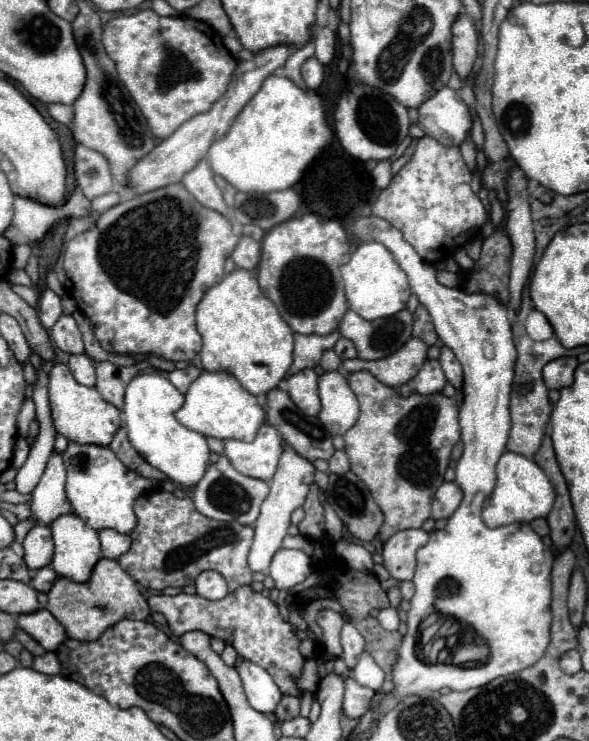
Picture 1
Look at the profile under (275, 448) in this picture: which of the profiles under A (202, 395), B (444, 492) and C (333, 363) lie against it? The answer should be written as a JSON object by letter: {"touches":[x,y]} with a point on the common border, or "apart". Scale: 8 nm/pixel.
{"A":{"touches":[242,439]},"B":"apart","C":"apart"}

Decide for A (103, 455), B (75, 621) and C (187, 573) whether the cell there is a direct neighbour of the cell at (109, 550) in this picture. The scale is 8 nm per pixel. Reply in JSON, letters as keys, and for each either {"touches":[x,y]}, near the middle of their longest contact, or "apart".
{"A":{"touches":[115,531]},"B":{"touches":[109,558]},"C":{"touches":[128,549]}}

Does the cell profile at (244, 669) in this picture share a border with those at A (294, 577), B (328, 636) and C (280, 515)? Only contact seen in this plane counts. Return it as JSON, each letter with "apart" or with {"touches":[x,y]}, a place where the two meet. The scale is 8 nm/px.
{"A":"apart","B":"apart","C":"apart"}

